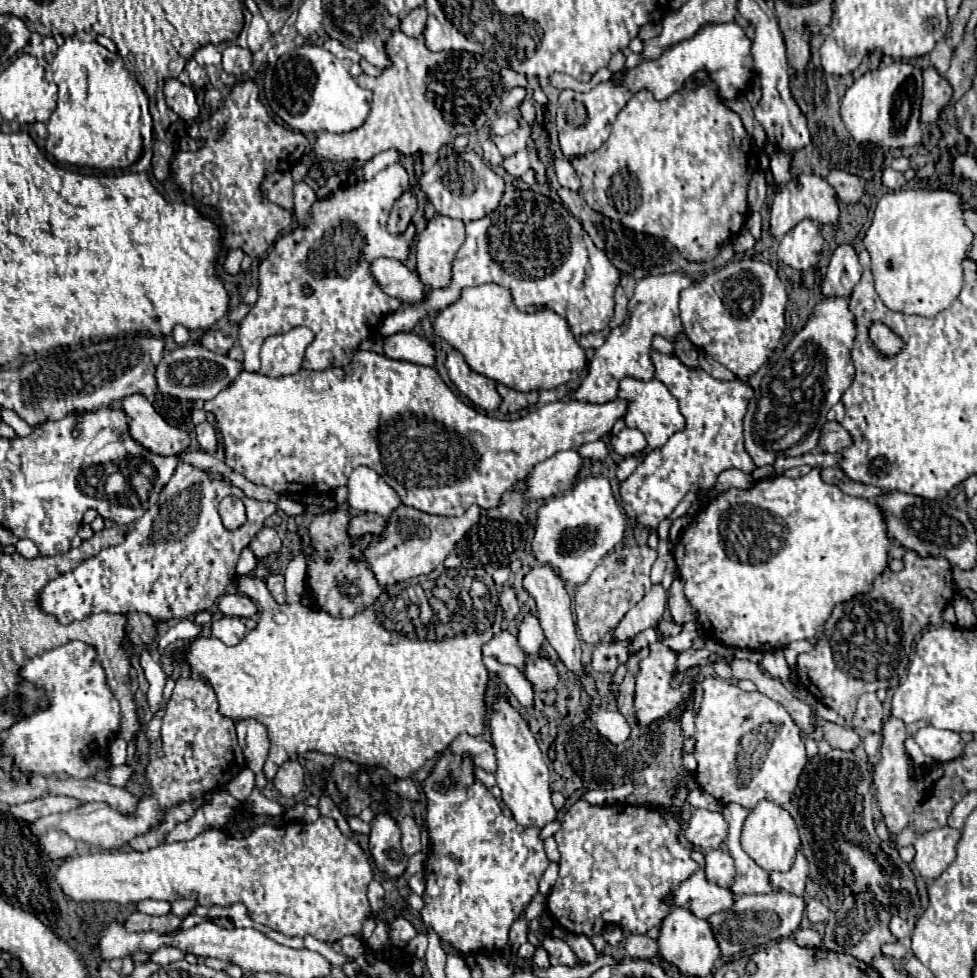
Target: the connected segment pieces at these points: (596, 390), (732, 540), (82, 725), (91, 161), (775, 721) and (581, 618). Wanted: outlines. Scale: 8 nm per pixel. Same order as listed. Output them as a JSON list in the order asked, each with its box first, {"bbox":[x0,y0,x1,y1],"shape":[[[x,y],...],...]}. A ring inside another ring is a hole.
[{"bbox":[570,273,694,403],"shape":[[[666,273],[666,275],[648,275],[636,283],[634,295],[628,301],[628,317],[620,327],[614,327],[604,345],[596,349],[592,361],[588,363],[588,375],[580,383],[576,391],[570,393],[574,401],[588,403],[608,403],[618,397],[618,383],[624,377],[634,377],[640,381],[650,381],[654,377],[654,365],[650,359],[652,337],[662,335],[672,341],[672,337],[682,331],[682,323],[678,317],[678,295],[684,287],[694,283],[690,277],[682,273]]]},{"bbox":[674,469,890,651],"shape":[[[812,469],[808,475],[802,475],[798,479],[788,479],[784,475],[776,475],[764,481],[754,483],[754,487],[742,491],[742,489],[730,489],[728,493],[720,495],[718,499],[712,499],[696,517],[690,521],[690,525],[684,529],[682,537],[674,543],[674,561],[680,573],[680,579],[684,583],[684,595],[690,601],[690,605],[696,611],[698,623],[702,627],[702,633],[706,637],[712,637],[726,647],[746,647],[754,651],[772,651],[790,645],[798,639],[812,639],[830,617],[834,605],[852,599],[854,595],[862,591],[870,591],[870,583],[874,577],[878,577],[886,565],[888,565],[888,545],[890,539],[886,539],[886,523],[882,519],[882,513],[878,511],[876,503],[870,503],[866,499],[848,497],[838,487],[826,485],[820,479],[820,469]]]},{"bbox":[2,641,122,779],"shape":[[[70,641],[32,657],[18,675],[44,689],[48,705],[22,717],[8,729],[8,737],[2,741],[4,755],[10,755],[14,765],[28,775],[90,779],[96,771],[108,769],[106,747],[120,733],[122,713],[118,699],[106,683],[108,677],[96,649],[82,641]]]},{"bbox":[46,37,153,169],"shape":[[[66,37],[52,61],[58,85],[58,107],[48,119],[46,151],[60,163],[74,163],[98,169],[128,167],[153,146],[153,119],[149,99],[124,69],[122,57],[110,53],[96,41],[84,43]]]},{"bbox":[694,677,806,809],"shape":[[[714,677],[704,679],[702,687],[704,699],[696,713],[694,733],[698,785],[724,805],[738,803],[744,809],[752,809],[762,799],[786,805],[806,765],[806,749],[794,719],[780,703],[760,691],[746,693]]]},{"bbox":[574,545,656,645],"shape":[[[648,545],[640,547],[616,547],[610,551],[602,563],[592,571],[588,581],[574,593],[574,611],[576,611],[576,631],[578,637],[588,645],[600,645],[604,637],[620,623],[630,607],[640,603],[644,595],[652,589],[650,567],[656,559],[656,551]]]}]

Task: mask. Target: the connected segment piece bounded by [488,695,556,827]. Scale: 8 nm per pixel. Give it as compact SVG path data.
M500 695L492 701L492 713L488 715L488 729L492 735L492 745L496 749L496 761L498 771L496 783L502 791L504 805L512 811L514 819L528 827L544 827L546 823L556 819L556 809L550 801L550 779L548 779L548 767L542 759L540 747L524 721L524 717L510 705L510 701Z

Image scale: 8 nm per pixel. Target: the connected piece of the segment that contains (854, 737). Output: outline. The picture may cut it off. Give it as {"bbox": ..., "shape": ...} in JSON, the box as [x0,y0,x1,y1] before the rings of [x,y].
{"bbox":[818,721,860,751],"shape":[[[824,721],[820,727],[818,727],[818,739],[826,737],[826,741],[836,747],[836,749],[842,749],[842,751],[852,751],[858,743],[860,743],[860,735],[854,733],[852,729],[846,729],[846,727],[838,727],[834,723],[828,723]]]}

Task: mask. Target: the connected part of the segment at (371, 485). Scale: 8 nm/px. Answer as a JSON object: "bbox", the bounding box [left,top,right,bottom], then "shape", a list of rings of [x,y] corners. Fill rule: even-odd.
{"bbox":[348,467,400,517],"shape":[[[356,467],[348,479],[348,503],[356,511],[372,511],[382,517],[388,517],[400,505],[400,499],[398,499],[398,493],[374,469]]]}

